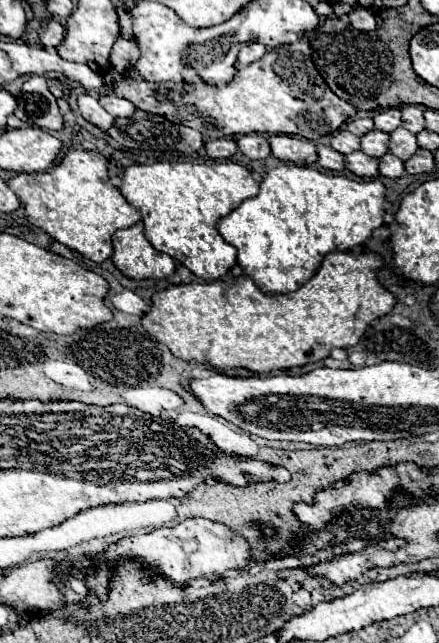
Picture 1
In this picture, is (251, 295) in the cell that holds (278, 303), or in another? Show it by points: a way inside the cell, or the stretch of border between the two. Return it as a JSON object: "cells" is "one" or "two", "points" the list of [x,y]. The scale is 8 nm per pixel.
{"cells":"one","points":[[264,300]]}

